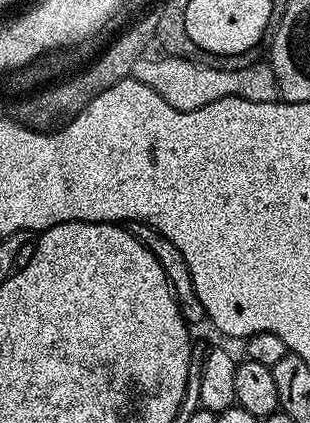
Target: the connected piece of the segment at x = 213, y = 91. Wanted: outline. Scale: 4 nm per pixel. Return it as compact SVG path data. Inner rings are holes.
M265 61L255 62L247 69L218 69L217 75L201 75L201 67L163 67L161 71L149 71L141 75L145 75L143 85L155 89L155 93L159 93L167 105L180 111L203 109L203 105L211 105L211 101L219 101L223 97L243 97L247 101L268 103L276 103L279 99L277 78L272 66Z

